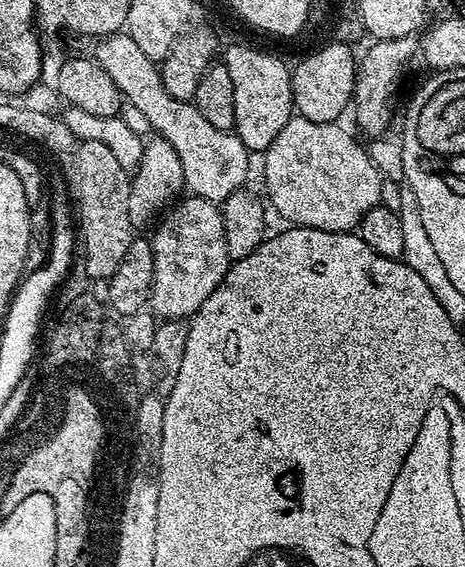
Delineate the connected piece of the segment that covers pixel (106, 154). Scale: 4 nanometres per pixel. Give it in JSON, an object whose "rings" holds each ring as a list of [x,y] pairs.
{"rings":[[[97,140],[79,141],[68,159],[70,171],[64,174],[70,191],[72,218],[80,243],[80,262],[90,280],[109,280],[120,268],[120,260],[128,253],[128,244],[136,230],[128,218],[131,175],[121,167],[116,155]]]}

